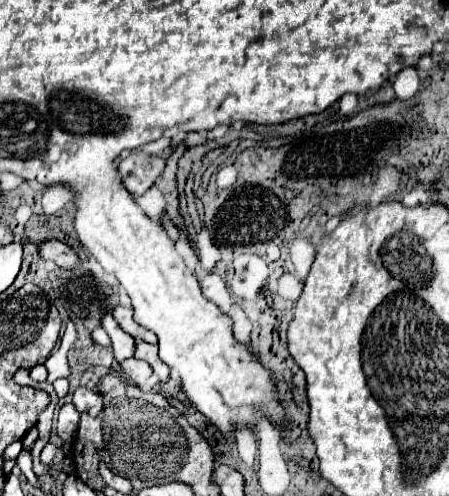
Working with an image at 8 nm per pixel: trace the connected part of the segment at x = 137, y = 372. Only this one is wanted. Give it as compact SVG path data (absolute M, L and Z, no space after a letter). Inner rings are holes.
M128 358L124 362L120 362L124 374L128 374L134 384L142 386L150 376L152 376L152 368L148 366L148 362L142 362L142 360L136 360L136 358Z

